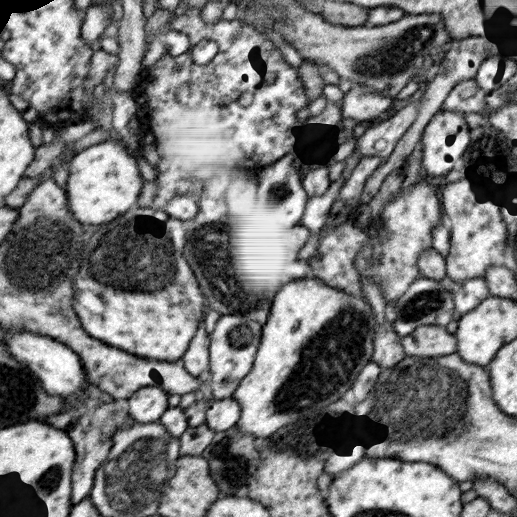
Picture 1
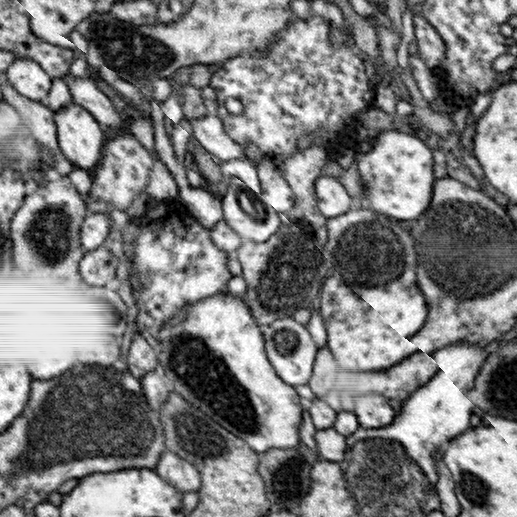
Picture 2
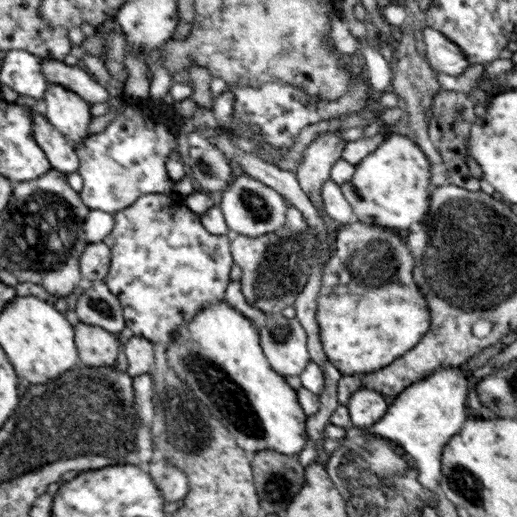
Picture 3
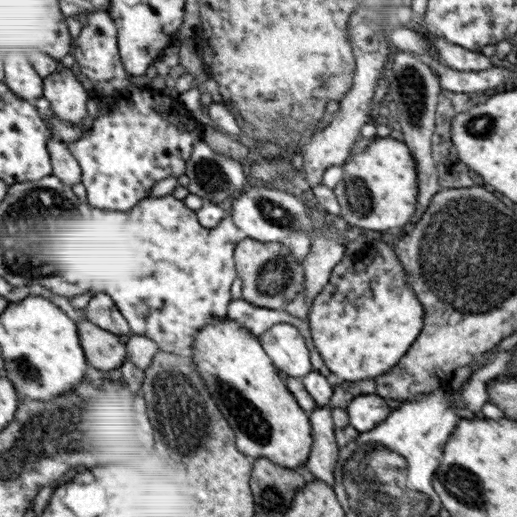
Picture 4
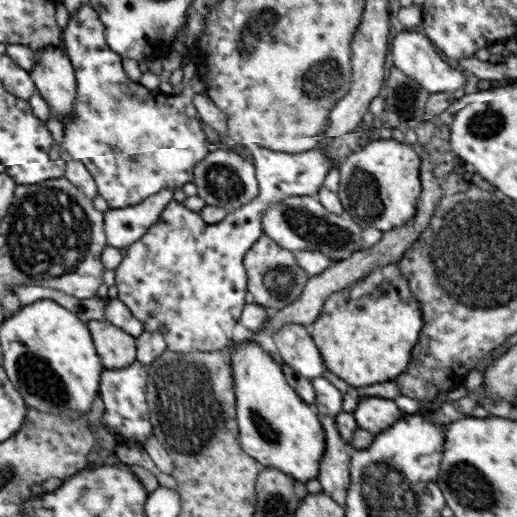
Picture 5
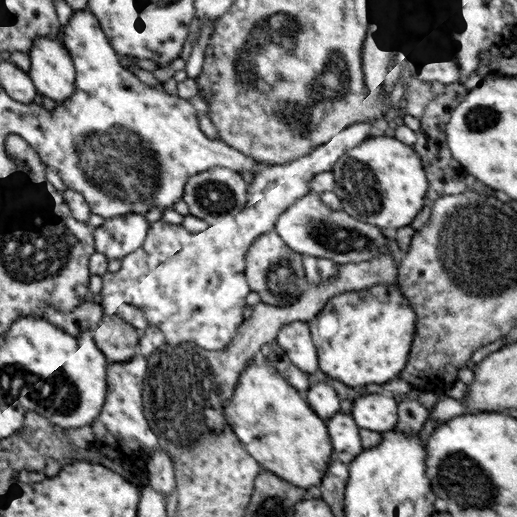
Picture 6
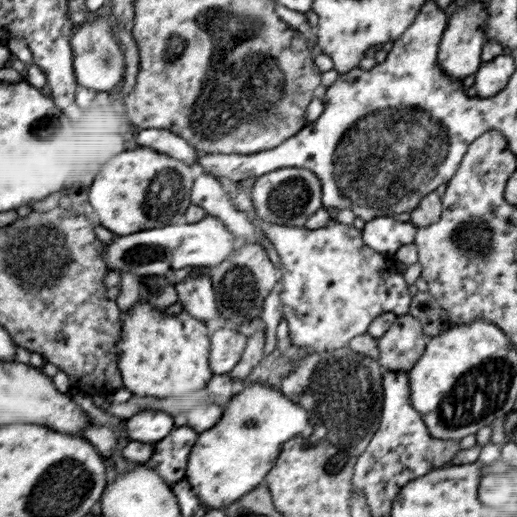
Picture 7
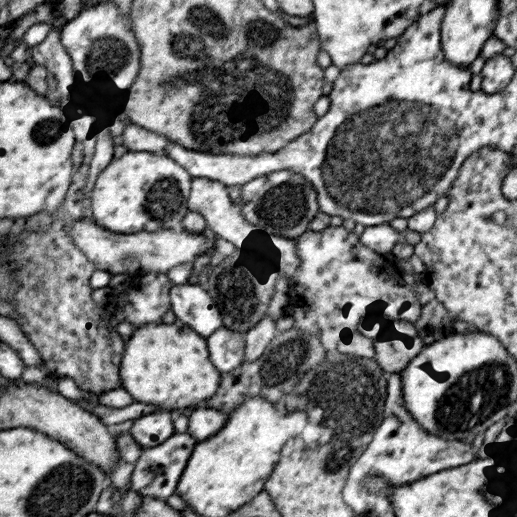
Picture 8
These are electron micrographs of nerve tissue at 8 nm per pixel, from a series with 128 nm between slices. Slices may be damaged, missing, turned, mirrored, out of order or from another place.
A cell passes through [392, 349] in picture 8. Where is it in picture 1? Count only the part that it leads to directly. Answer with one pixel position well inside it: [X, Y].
[433, 341]

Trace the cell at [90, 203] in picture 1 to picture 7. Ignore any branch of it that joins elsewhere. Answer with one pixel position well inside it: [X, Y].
[138, 190]

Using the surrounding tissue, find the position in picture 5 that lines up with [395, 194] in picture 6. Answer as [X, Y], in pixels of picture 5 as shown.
[396, 200]

